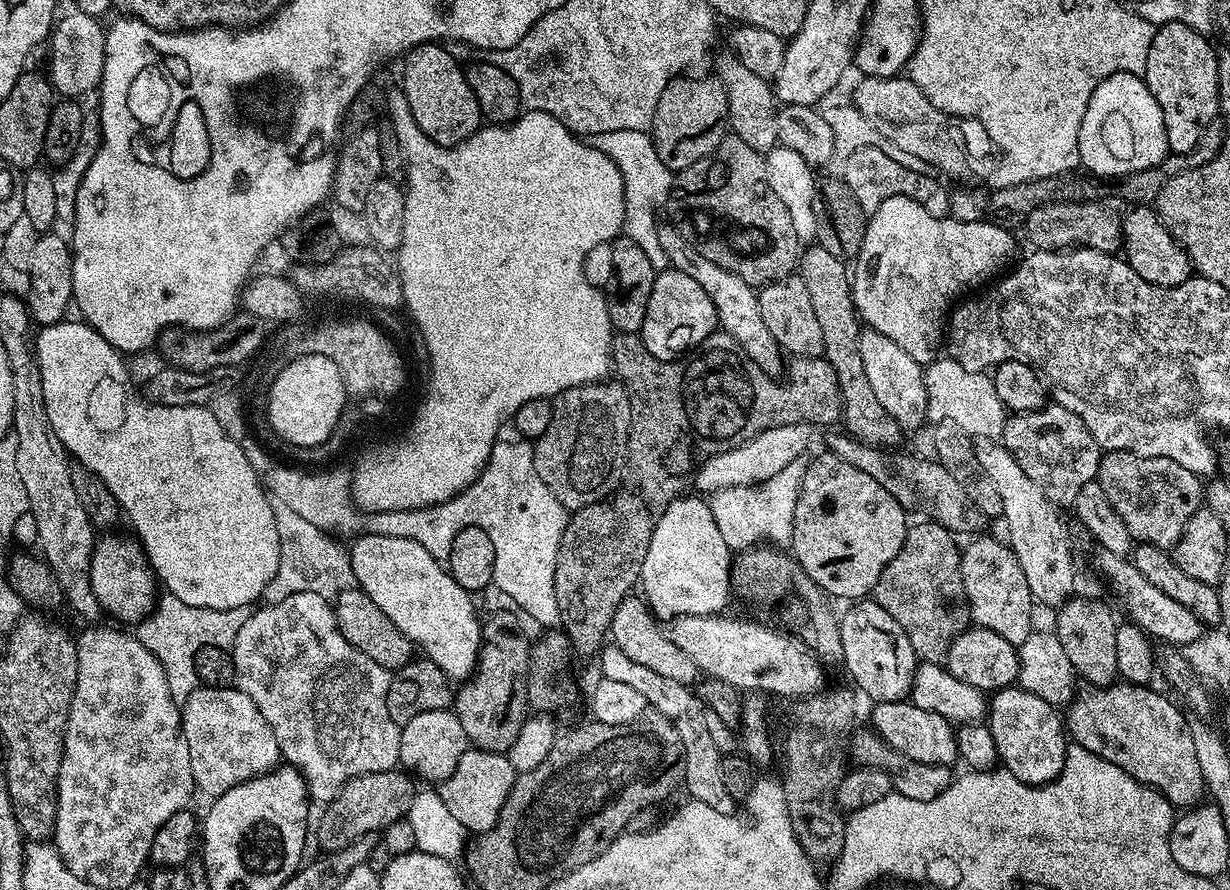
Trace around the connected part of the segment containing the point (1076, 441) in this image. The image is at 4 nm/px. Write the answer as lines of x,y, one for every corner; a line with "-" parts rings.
1055,402
1045,403
1033,412
1017,412
1004,422
1002,443
1016,459
1018,466
1046,494
1050,503
1063,506
1075,505
1078,493
1086,482
1097,479
1100,471
1102,449
1086,430
1082,418

